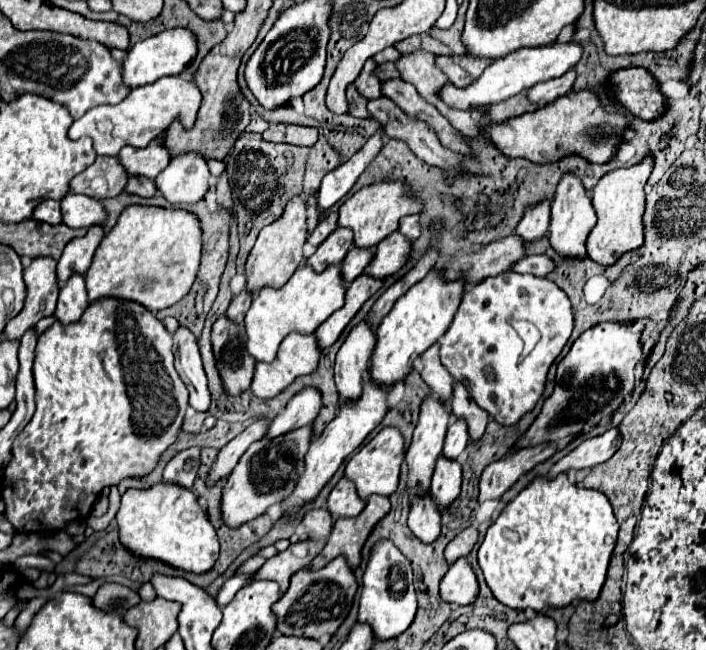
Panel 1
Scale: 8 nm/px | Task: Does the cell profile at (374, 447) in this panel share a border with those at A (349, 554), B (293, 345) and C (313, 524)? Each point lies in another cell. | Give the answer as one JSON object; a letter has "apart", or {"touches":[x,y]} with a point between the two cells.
{"A":{"touches":[377,494]},"B":"apart","C":"apart"}

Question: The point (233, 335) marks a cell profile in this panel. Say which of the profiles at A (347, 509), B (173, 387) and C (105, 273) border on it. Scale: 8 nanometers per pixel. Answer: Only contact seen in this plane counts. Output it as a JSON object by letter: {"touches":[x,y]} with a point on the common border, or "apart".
{"A":"apart","B":"apart","C":"apart"}

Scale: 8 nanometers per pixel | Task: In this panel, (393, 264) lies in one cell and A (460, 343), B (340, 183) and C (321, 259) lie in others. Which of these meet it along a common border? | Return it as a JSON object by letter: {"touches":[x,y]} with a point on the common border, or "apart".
{"A":"apart","B":"apart","C":"apart"}

